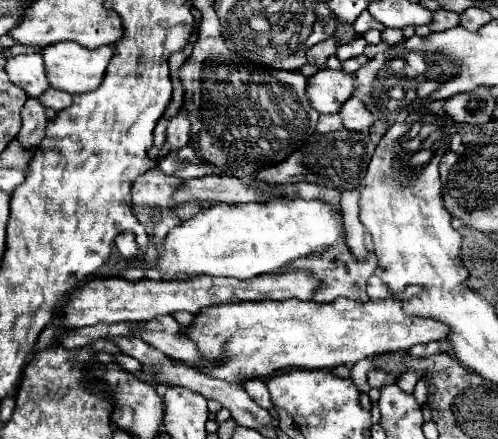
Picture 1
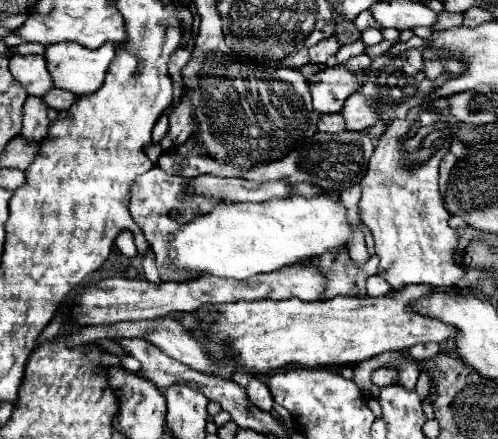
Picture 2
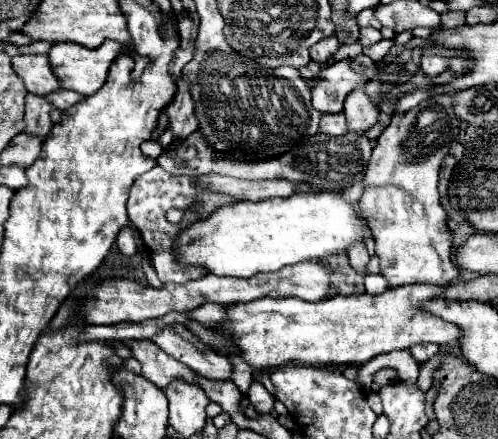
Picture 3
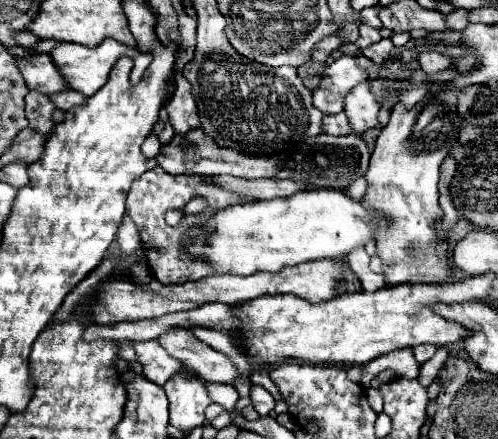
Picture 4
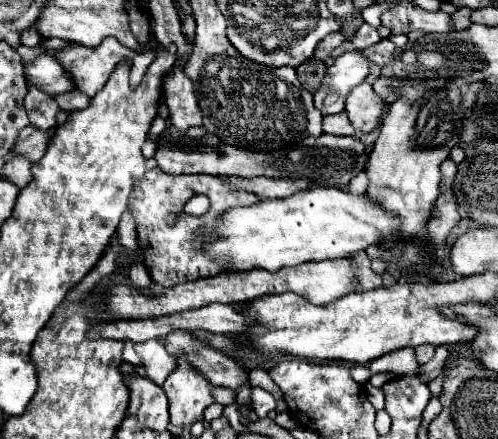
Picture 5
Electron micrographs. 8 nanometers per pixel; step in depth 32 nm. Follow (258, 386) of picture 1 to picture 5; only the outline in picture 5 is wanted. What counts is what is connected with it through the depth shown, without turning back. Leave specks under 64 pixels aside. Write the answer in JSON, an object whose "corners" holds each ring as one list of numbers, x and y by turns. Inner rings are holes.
{"corners":[[252,388,252,404,254,404,254,410,260,418,268,416,274,408,276,408,276,400,272,394,268,394,266,390,262,388]]}

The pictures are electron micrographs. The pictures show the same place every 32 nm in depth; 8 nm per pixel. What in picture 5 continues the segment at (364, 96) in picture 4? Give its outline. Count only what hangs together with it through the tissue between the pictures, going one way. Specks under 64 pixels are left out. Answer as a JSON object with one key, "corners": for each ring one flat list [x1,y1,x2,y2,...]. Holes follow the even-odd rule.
{"corners":[[368,82,358,84,346,98,346,114,358,132,372,132,380,124,382,106]]}

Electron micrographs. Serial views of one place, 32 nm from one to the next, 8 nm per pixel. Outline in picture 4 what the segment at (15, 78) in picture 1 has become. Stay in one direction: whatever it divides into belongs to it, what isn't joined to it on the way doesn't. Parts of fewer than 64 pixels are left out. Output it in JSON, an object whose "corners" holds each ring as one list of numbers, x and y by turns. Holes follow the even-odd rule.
{"corners":[[48,54,20,58,16,66,30,90,36,90,48,96,66,90,64,78,60,76,60,72,56,72,56,66,52,64,52,58]]}

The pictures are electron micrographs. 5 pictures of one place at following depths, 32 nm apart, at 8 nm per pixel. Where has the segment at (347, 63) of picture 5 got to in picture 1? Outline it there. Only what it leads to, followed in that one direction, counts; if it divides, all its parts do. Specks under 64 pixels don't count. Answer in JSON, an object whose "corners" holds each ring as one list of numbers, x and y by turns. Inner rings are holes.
{"corners":[[318,70,312,78,308,78,308,98,314,110,320,114,336,114,340,106,352,96,354,78,344,74,342,70]]}

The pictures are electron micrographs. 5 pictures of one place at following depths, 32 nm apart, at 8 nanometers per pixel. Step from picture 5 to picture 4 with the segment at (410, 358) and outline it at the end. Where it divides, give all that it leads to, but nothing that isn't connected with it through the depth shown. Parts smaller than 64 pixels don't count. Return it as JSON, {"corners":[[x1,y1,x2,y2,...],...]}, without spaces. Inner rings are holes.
{"corners":[[402,348,400,352,388,352,388,356,378,356,376,360,370,360,368,364,362,366,362,380,360,380,360,386,368,388,370,386,370,380,382,372,382,370,394,370,398,374,398,378,408,378,408,380,414,380,418,378,418,362,412,354,410,348]]}

